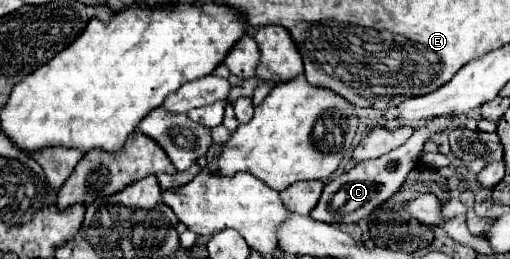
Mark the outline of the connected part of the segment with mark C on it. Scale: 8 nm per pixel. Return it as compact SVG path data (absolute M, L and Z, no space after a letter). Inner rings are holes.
M440 115L440 117L434 117L428 121L428 125L416 129L412 133L412 137L400 145L398 149L382 155L382 157L376 157L376 159L366 159L366 161L360 161L356 167L352 167L350 171L338 175L334 181L330 181L324 191L322 191L322 197L316 205L316 209L310 213L312 219L316 221L324 221L324 223L356 223L364 217L368 217L376 207L380 207L384 201L388 201L394 193L400 191L406 175L416 167L418 163L418 155L422 153L424 149L424 141L432 139L436 133L440 131L446 131L454 121L458 121L456 115ZM332 195L334 195L334 211L330 209L330 201L332 201Z

